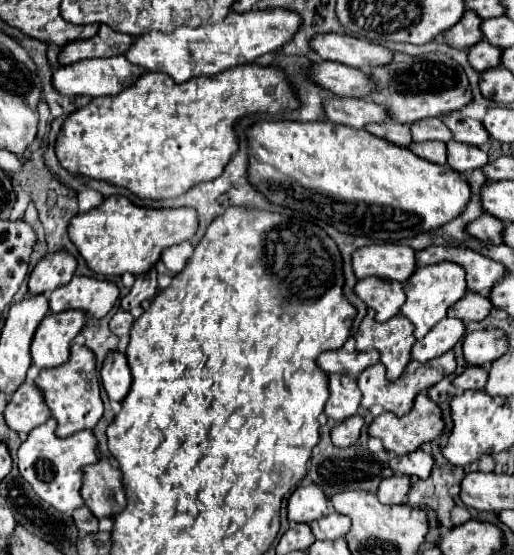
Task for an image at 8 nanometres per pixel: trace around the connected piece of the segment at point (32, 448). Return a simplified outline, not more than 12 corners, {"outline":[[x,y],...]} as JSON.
{"outline":[[48,419],[18,449],[20,475],[40,499],[82,507],[82,469],[98,461],[98,439],[66,439]]}

